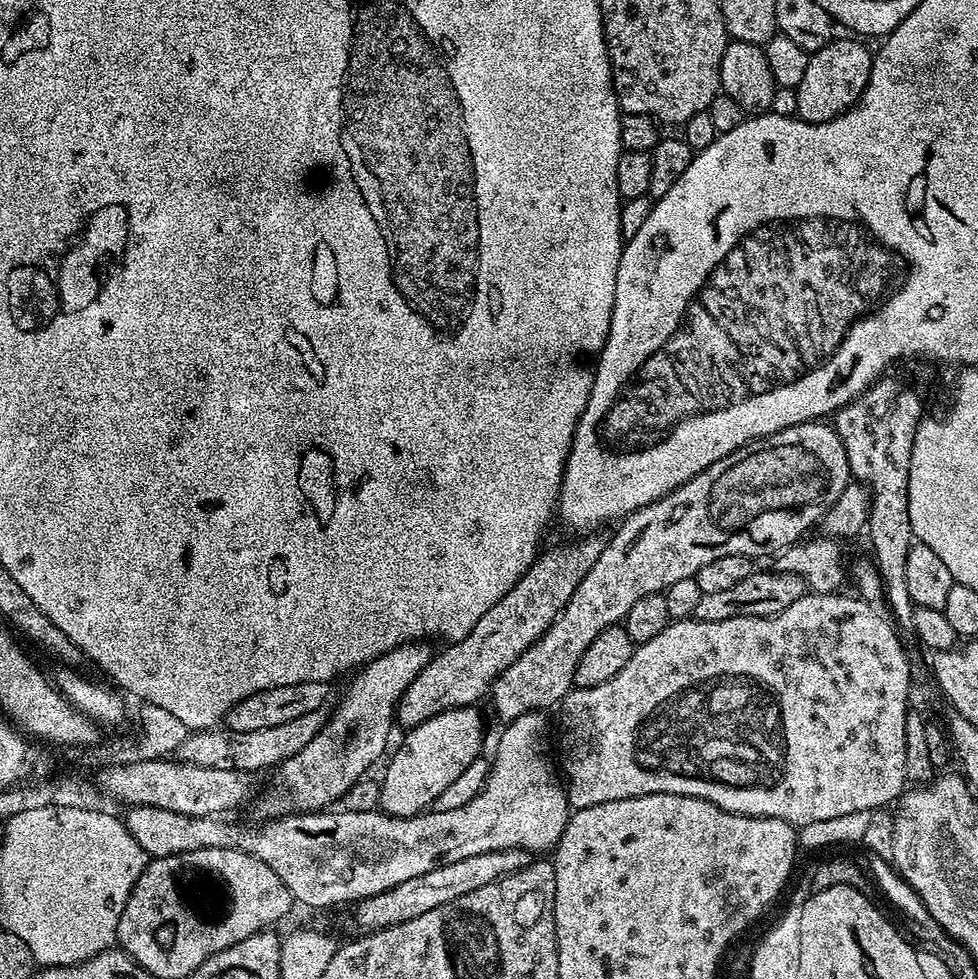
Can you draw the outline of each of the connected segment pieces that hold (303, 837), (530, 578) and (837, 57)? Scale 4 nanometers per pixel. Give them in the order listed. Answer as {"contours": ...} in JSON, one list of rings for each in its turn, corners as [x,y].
{"contours":[[[[543,711],[527,712],[503,725],[504,733],[496,744],[496,757],[491,757],[488,777],[482,790],[458,810],[425,810],[419,816],[389,816],[383,810],[317,810],[273,818],[261,823],[261,828],[248,829],[239,828],[231,824],[228,818],[220,816],[187,816],[174,814],[174,810],[158,810],[154,806],[137,804],[129,807],[122,819],[134,842],[138,842],[138,846],[142,846],[150,858],[207,848],[237,848],[266,862],[266,866],[270,866],[270,870],[274,870],[274,874],[286,882],[293,901],[300,903],[301,900],[308,908],[351,905],[372,895],[382,894],[410,878],[418,878],[418,874],[426,874],[426,870],[434,870],[440,864],[459,862],[461,858],[471,858],[473,854],[490,854],[490,850],[507,848],[522,848],[529,853],[540,854],[543,848],[555,849],[562,830],[568,825],[570,805],[565,785],[558,779],[553,757],[552,760],[548,757],[548,720],[544,716],[547,715]]],[[[592,530],[579,538],[572,538],[576,540],[570,541],[569,544],[560,544],[557,548],[545,547],[526,570],[526,574],[522,574],[520,581],[497,604],[490,606],[490,610],[486,610],[482,618],[478,618],[470,634],[444,646],[441,652],[437,651],[432,659],[426,662],[426,666],[422,666],[414,682],[410,682],[410,686],[406,686],[406,690],[400,695],[394,709],[395,723],[397,725],[400,723],[401,729],[407,730],[434,718],[434,714],[479,705],[481,703],[479,700],[489,695],[493,682],[499,678],[502,670],[506,670],[506,666],[514,663],[531,644],[538,642],[538,638],[552,625],[554,618],[562,614],[566,602],[570,602],[574,590],[578,590],[578,582],[586,578],[590,566],[594,566],[594,562],[598,562],[598,554],[602,554],[606,543],[605,533],[602,533],[600,530]]],[[[833,38],[822,50],[811,53],[806,62],[806,75],[794,90],[796,96],[795,115],[807,124],[821,124],[841,116],[845,110],[855,104],[856,99],[866,90],[873,53],[868,52],[867,43],[856,38],[840,40]]]]}

